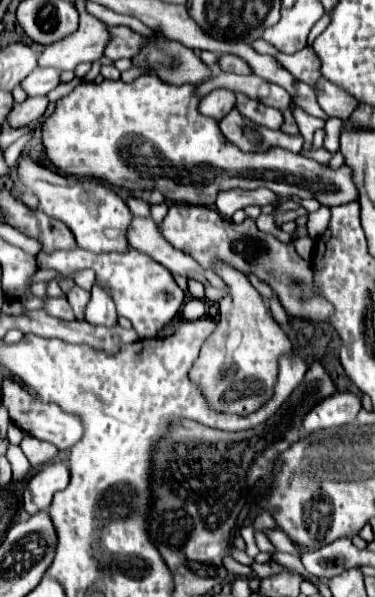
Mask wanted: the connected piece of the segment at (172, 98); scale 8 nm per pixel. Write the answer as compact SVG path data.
M141 75L131 83L101 81L77 85L67 97L55 103L55 113L43 125L43 147L51 163L65 175L93 177L107 185L127 189L131 193L141 191L161 191L165 199L175 203L191 205L213 205L213 199L227 189L259 189L267 187L283 197L297 195L299 199L319 199L323 205L345 205L357 201L357 187L351 179L351 171L343 165L333 171L327 165L319 165L303 155L293 155L283 147L273 147L273 151L241 153L233 147L221 131L215 119L207 119L197 111L199 97L195 97L195 87L167 85L153 75Z

